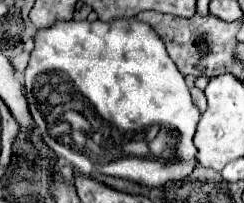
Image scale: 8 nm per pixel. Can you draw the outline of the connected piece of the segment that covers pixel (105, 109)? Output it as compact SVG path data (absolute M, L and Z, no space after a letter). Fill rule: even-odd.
M97 19L93 23L59 21L47 31L37 33L35 49L31 51L31 61L25 69L25 97L29 101L31 117L43 133L43 141L57 157L83 175L111 175L145 187L161 187L167 181L187 177L197 165L193 135L201 113L193 105L189 87L175 61L167 55L163 41L147 23L137 19ZM67 85L71 85L75 93L81 93L95 109L95 123L101 133L101 143L95 143L95 151L73 151L51 135L47 115L63 103ZM149 125L165 125L181 133L177 145L181 165L161 165L153 159L135 157L123 151L127 149L127 133L137 133Z

